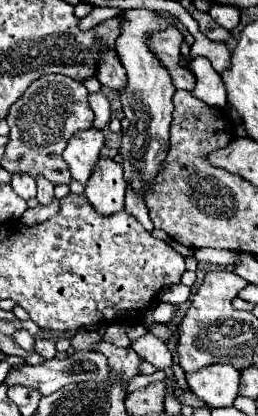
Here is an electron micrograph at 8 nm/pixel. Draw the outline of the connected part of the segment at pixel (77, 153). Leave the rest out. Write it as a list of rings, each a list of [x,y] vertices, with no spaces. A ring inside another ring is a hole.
[[[97,128],[79,132],[71,138],[71,142],[67,144],[67,150],[63,152],[63,158],[69,164],[73,180],[87,184],[91,170],[95,170],[95,166],[99,162],[103,144],[105,144],[105,136]]]

